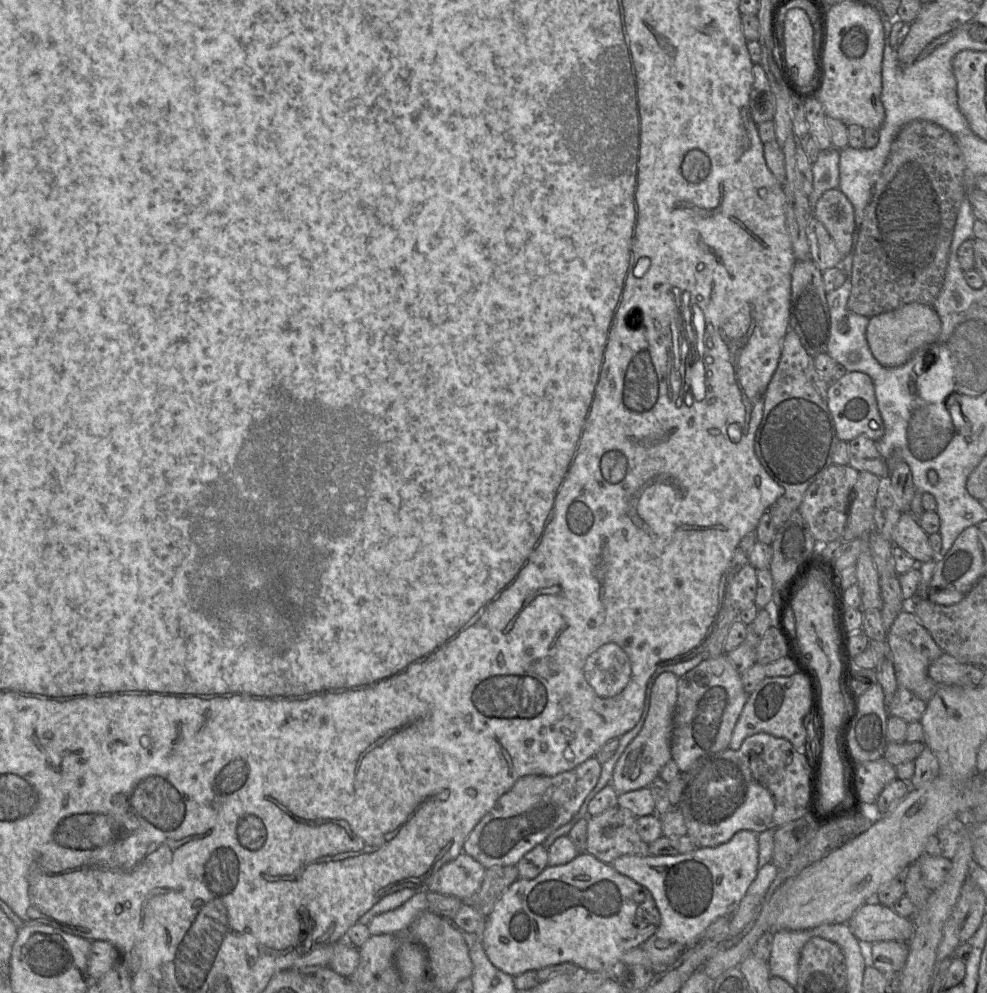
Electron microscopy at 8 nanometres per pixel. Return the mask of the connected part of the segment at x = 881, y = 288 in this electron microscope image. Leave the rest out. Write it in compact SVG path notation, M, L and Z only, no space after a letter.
M913 120L900 129L875 182L862 222L856 228L848 276L852 284L849 311L871 318L914 302L933 306L944 282L954 226L965 197L965 168L956 138L943 127Z

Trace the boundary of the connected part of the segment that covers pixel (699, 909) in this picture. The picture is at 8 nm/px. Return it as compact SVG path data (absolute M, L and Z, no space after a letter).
M740 830L728 842L716 847L700 847L680 855L643 857L623 855L610 864L621 875L646 887L660 912L661 922L657 931L642 945L655 966L653 969L655 973L670 968L684 952L700 943L705 930L719 917L731 917L734 914L740 901L747 894L750 884L757 876L758 859L758 834L750 830Z

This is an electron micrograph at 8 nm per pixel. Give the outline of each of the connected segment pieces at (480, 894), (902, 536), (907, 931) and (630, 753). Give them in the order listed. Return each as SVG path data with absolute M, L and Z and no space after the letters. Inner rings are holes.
M516 865L498 866L486 869L480 889L469 900L464 900L484 917L488 917L496 902L508 887L519 878Z
M909 511L901 513L900 519L893 530L893 544L903 549L917 563L935 559L934 551L927 535L921 528L918 519Z
M875 900L861 905L848 921L855 937L863 944L878 941L909 942L915 930L911 918L897 914Z
M662 672L656 678L644 725L638 735L626 747L613 770L611 785L619 795L648 787L659 776L666 763L673 760L671 744L678 680L679 677L671 672Z

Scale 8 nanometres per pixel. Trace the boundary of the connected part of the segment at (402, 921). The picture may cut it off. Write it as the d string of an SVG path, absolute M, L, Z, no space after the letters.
M418 890L417 893L395 910L375 916L368 924L371 935L405 933L411 923L423 911L428 910L427 892Z

